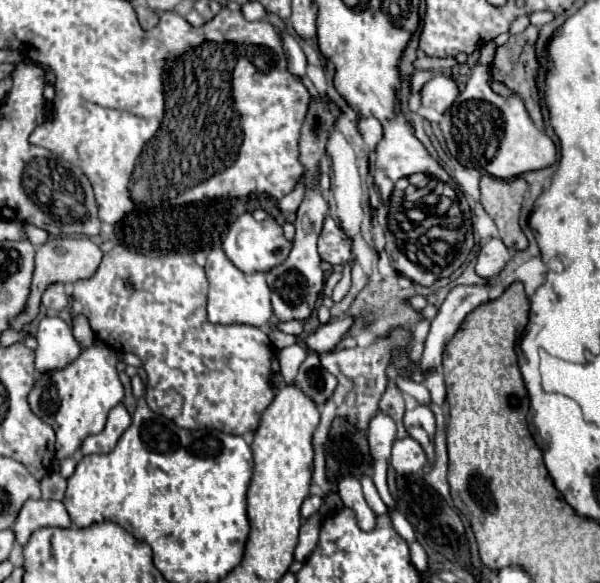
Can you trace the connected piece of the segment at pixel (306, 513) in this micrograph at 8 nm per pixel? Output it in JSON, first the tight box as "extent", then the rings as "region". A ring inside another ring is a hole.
{"extent":[302,494,322,520],"region":[[[310,494],[310,496],[304,500],[304,504],[302,504],[302,518],[304,518],[304,520],[310,518],[312,514],[316,514],[316,512],[320,510],[320,506],[322,506],[322,498]]]}

